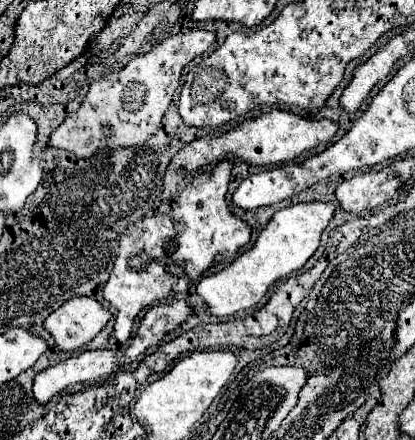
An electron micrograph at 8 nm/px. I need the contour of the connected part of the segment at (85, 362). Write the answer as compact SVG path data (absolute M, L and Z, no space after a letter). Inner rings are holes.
M119 348L105 350L83 350L65 362L55 364L55 368L45 368L35 376L33 394L39 404L49 402L51 396L59 394L75 382L97 382L113 374L123 352Z

